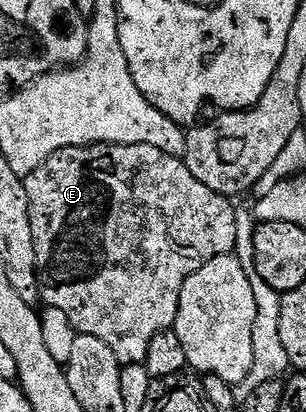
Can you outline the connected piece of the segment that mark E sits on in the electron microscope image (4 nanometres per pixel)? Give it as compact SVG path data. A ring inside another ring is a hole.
M97 144L95 146L71 146L54 152L40 167L24 178L26 196L30 204L30 228L34 232L34 252L36 253L36 272L41 277L47 276L42 284L40 294L45 307L53 306L61 312L66 312L70 324L81 334L96 336L110 346L117 360L124 366L134 366L147 363L150 343L158 332L171 330L176 325L176 310L182 296L182 284L202 268L202 264L210 264L223 254L235 251L238 240L238 224L236 223L237 207L233 199L202 184L190 172L183 157L162 152L162 148L154 148L150 144L130 144L129 146L113 146Z

